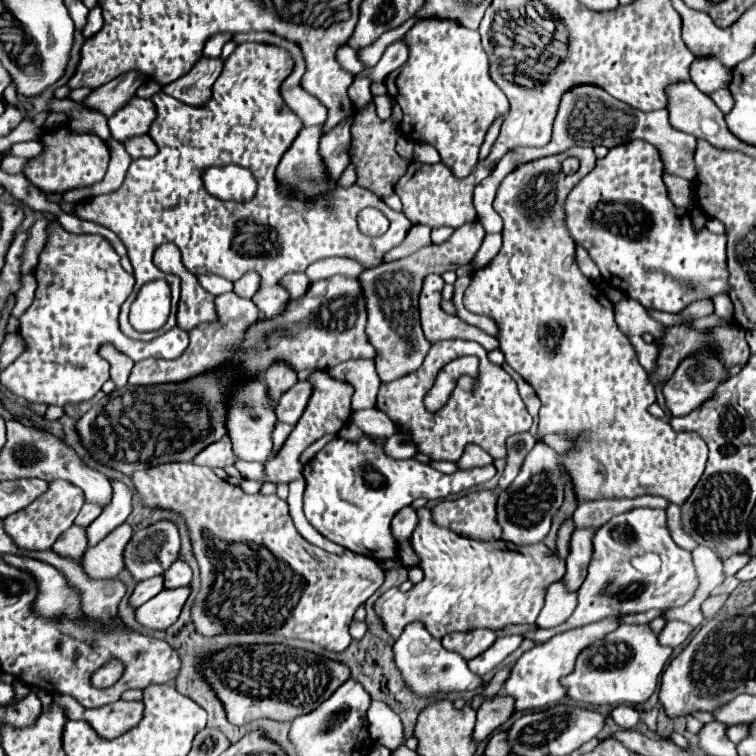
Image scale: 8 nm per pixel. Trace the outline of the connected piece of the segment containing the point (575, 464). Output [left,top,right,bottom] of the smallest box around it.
[464,149,708,505]

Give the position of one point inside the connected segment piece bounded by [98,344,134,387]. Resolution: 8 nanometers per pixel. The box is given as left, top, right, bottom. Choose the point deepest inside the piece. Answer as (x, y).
(120, 365)

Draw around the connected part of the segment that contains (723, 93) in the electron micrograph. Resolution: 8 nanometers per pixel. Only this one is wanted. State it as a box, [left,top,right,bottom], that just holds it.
[710,88,735,114]

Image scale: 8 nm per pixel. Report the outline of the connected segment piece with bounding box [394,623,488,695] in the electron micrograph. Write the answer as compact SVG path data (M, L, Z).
M410 623L408 627L404 627L402 635L396 639L394 643L394 659L396 659L396 665L406 681L406 685L416 693L416 695L432 695L432 693L454 693L454 691L476 691L480 689L482 685L486 687L488 683L474 675L468 667L466 667L466 661L444 649L440 639L432 637L424 623Z

